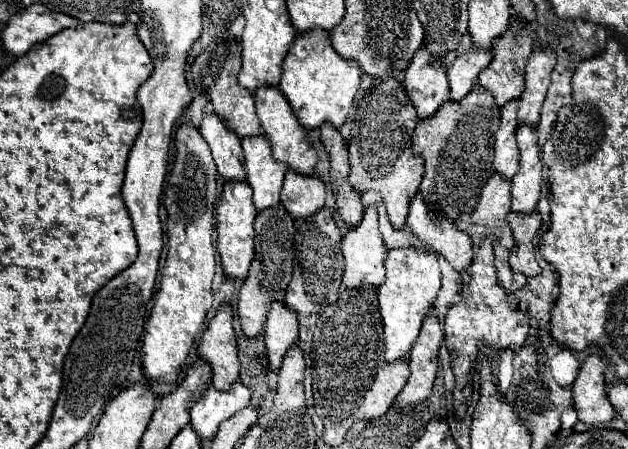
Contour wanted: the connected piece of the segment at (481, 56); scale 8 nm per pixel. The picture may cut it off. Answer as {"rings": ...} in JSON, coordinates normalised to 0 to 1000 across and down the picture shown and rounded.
{"rings":[[[750,105],[740,122],[731,122],[718,154],[712,154],[718,225],[734,225],[753,194],[760,167],[782,140],[782,114],[756,114]]]}

